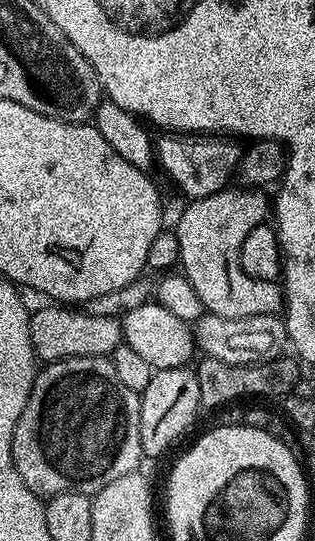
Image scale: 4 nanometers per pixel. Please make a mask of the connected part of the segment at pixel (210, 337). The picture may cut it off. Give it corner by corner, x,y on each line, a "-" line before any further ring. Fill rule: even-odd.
204,313
192,325
195,348
205,358
215,359
228,365
245,363
266,363
277,359
287,350
286,324
278,315
261,315
260,317
216,317

